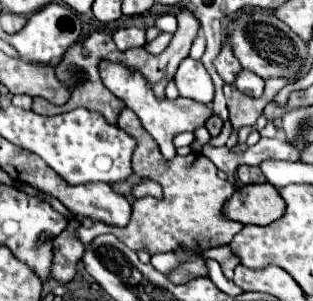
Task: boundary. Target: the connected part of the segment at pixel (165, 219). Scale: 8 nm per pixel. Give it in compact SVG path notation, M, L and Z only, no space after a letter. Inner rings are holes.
M124 108L120 112L118 126L122 126L122 130L134 134L134 138L138 142L136 150L134 150L134 158L132 158L134 174L140 176L142 180L158 182L164 190L164 198L156 200L152 196L144 196L140 200L134 200L130 222L124 228L110 226L106 222L94 222L90 228L78 226L76 238L82 244L88 244L98 234L114 234L128 248L132 248L136 252L146 250L150 256L160 254L160 252L186 250L192 256L186 262L182 262L178 268L170 270L166 274L168 280L174 284L184 284L190 278L208 276L208 266L206 266L206 260L202 256L204 250L230 244L232 238L244 228L242 224L230 222L222 216L222 206L234 194L236 184L232 184L228 180L220 180L216 174L218 172L216 166L200 152L192 152L188 156L174 156L172 160L166 160L162 156L158 144L154 142L154 138L150 138L150 134L146 134L142 122L138 120L138 116L130 108Z

